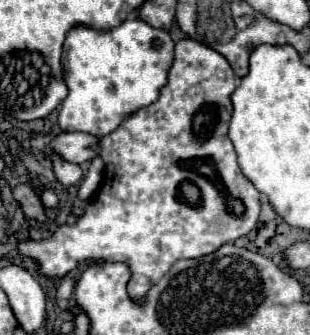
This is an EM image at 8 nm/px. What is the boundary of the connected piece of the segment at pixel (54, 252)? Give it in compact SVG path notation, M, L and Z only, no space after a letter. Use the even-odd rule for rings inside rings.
M186 37L186 39L180 39L174 47L174 63L170 65L168 69L168 83L162 87L160 91L160 99L148 107L142 107L138 111L134 111L132 115L128 115L120 127L108 135L104 135L100 139L100 155L102 155L102 161L104 161L104 177L102 177L102 185L100 189L94 193L94 199L88 201L86 209L84 209L84 215L74 223L74 225L58 225L58 229L52 233L52 237L48 239L40 239L40 241L30 241L30 239L20 239L16 243L16 249L20 255L24 257L30 257L36 261L36 267L38 267L38 275L50 279L50 281L58 281L62 279L66 273L70 273L80 261L88 261L88 259L96 259L96 261L122 261L130 267L130 283L128 283L128 293L130 293L130 299L134 303L144 303L146 301L146 293L150 291L150 285L158 283L170 269L170 265L174 265L174 261L178 259L196 259L196 257L202 257L202 255L210 255L214 253L216 249L220 249L224 243L230 243L238 237L244 237L250 233L250 229L254 229L256 221L258 221L258 215L260 215L260 193L258 189L242 175L234 155L234 145L232 141L228 139L228 121L232 117L232 101L230 101L230 95L234 93L236 89L236 75L232 71L232 67L228 65L228 61L214 49Z

